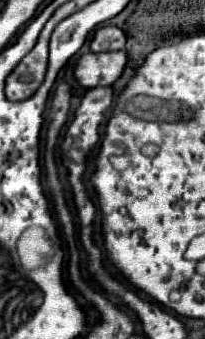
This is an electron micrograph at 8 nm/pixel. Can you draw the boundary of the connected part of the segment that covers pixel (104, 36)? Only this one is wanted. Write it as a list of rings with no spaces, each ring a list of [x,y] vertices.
[[[103,26],[95,32],[91,50],[93,52],[107,52],[107,50],[121,50],[125,46],[127,36],[117,26]]]

